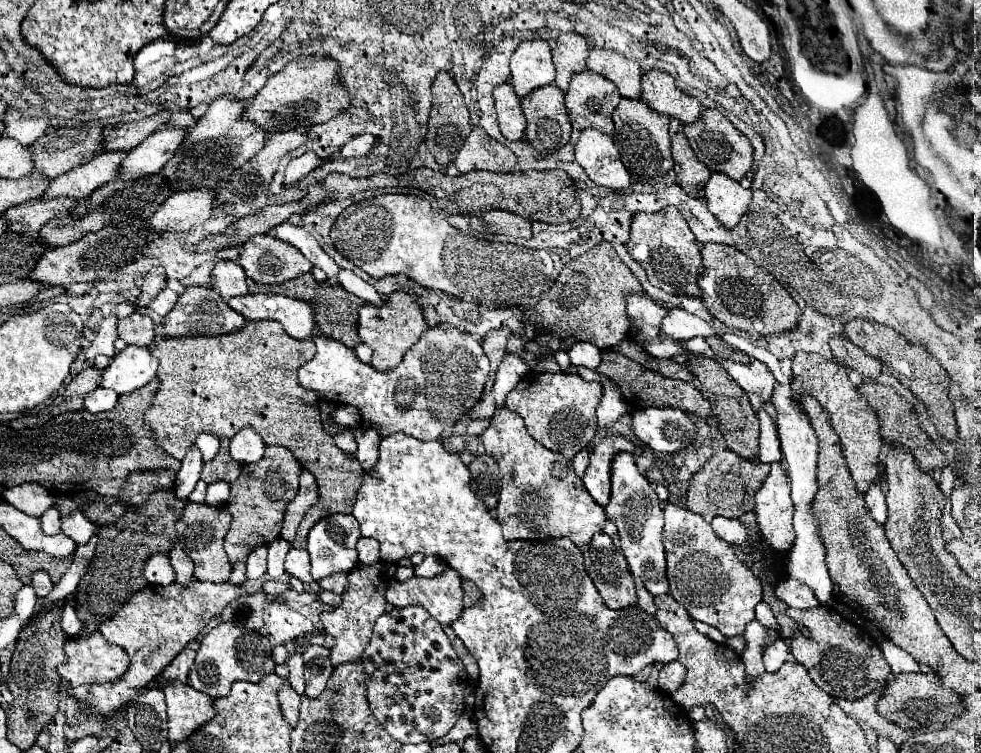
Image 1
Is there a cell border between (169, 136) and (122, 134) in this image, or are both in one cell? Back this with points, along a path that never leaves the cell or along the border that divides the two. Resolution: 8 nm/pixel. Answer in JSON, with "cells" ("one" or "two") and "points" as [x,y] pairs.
{"cells":"two","points":[[128,152],[137,145],[140,145],[140,142],[145,140],[151,133],[158,131],[162,126],[169,125]]}

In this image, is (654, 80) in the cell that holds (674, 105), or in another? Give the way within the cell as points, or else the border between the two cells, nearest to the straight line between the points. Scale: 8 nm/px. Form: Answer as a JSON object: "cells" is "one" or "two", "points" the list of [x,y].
{"cells":"one","points":[[663,95]]}

